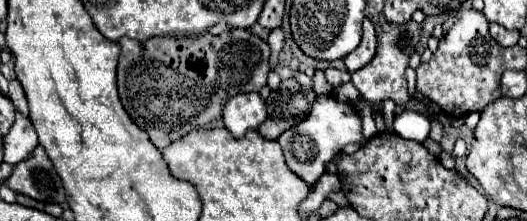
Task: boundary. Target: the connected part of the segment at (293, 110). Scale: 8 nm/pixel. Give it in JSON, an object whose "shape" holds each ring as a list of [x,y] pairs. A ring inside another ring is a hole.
{"shape":[[[294,79],[282,81],[280,87],[266,99],[268,119],[258,131],[266,139],[278,139],[286,129],[296,127],[300,121],[304,121],[304,117],[308,117],[314,97],[312,87],[302,87]]]}

